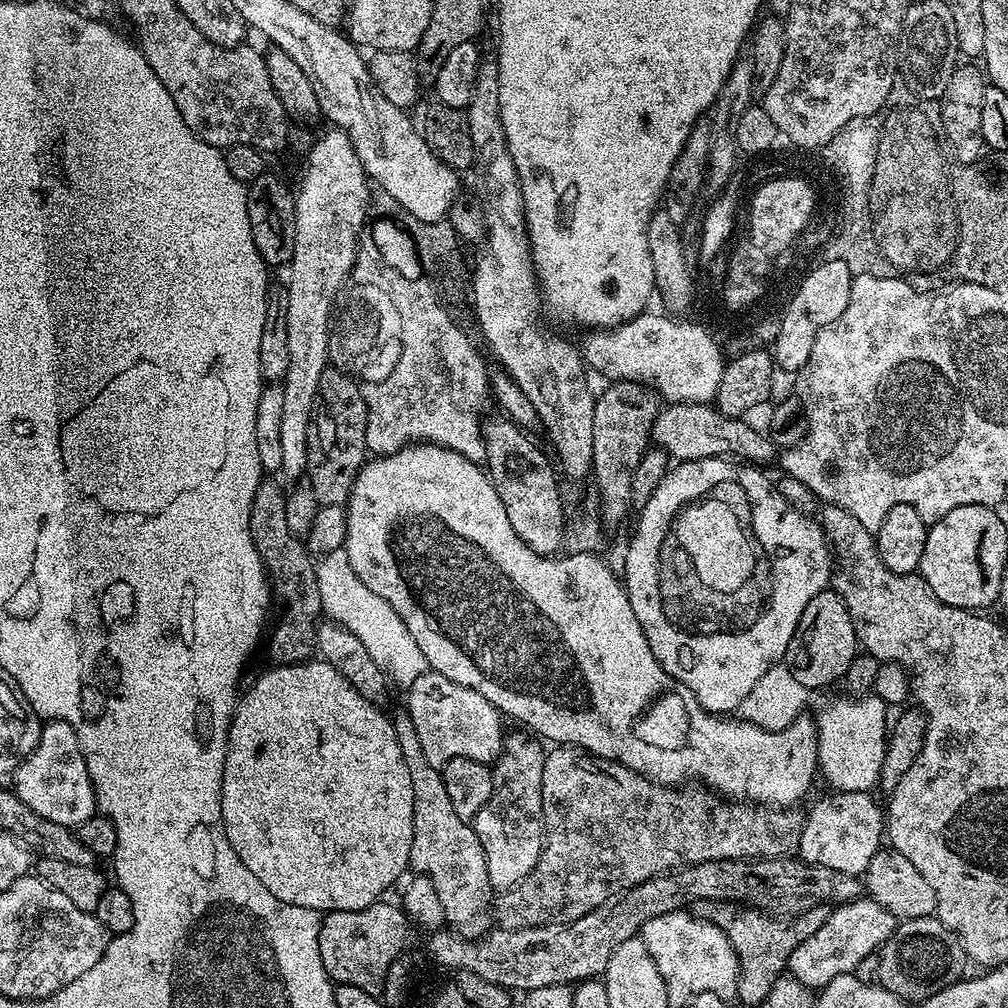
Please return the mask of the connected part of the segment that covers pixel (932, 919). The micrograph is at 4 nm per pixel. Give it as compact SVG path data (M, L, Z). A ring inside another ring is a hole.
M930 915L899 921L879 952L861 962L858 975L861 980L875 981L906 1002L919 1002L961 979L965 975L964 964L966 957L960 939L942 926L935 915Z

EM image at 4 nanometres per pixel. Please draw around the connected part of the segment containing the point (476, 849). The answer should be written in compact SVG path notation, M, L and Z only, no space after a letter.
M400 710L394 716L394 723L396 737L406 758L406 770L410 770L410 786L414 786L414 834L408 863L411 871L428 876L430 882L434 882L434 890L442 902L444 924L465 941L475 941L489 931L490 901L494 896L490 874L486 874L486 854L482 850L482 842L478 842L475 827L454 814L441 769L426 762L422 742L418 742L414 722L407 711Z

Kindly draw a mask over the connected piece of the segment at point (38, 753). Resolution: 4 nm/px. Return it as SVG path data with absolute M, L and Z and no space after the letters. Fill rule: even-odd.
M50 720L41 727L39 746L25 758L20 769L16 771L14 794L22 802L26 802L26 806L30 806L34 814L42 814L42 818L50 818L50 822L58 822L73 830L79 829L81 824L85 824L90 817L97 815L96 791L86 770L84 751L80 749L76 731L72 729L71 724L61 720Z

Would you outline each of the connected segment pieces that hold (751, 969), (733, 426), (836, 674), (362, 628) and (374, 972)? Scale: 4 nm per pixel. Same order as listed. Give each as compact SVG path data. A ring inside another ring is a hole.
M693 900L690 911L693 916L718 926L730 938L740 963L736 996L742 1003L752 1006L758 1006L766 994L770 994L776 979L785 975L790 954L794 954L794 950L802 946L802 942L806 942L806 938L810 938L810 934L814 934L828 917L828 912L817 906L791 918L777 918L758 908L732 904L728 900Z
M672 402L664 407L657 411L656 419L652 422L651 439L664 449L673 461L739 458L744 462L760 462L756 460L768 460L772 455L777 455L777 445L771 439L768 441L754 425L747 424L747 419L724 416L708 404Z
M825 590L814 594L802 610L802 618L798 618L798 626L794 630L794 638L790 638L786 663L790 674L802 682L809 690L824 688L827 684L843 681L848 667L858 655L858 641L854 622L850 618L850 610L846 610L846 602L837 592Z
M343 547L329 552L316 564L316 581L323 615L350 630L350 634L356 634L358 642L366 646L370 658L378 662L378 666L393 685L410 685L414 678L429 671L422 650L418 650L418 642L414 642L410 630L406 630L406 622L398 618L394 606L390 606L386 598L378 598L378 594L374 594L374 590L370 590L362 582L362 578L358 578L358 574L354 574L354 566L350 566L350 558Z
M377 902L362 910L338 910L323 913L318 934L318 950L328 976L337 985L358 986L380 996L384 991L387 972L401 959L400 951L408 940L410 921L403 907Z

